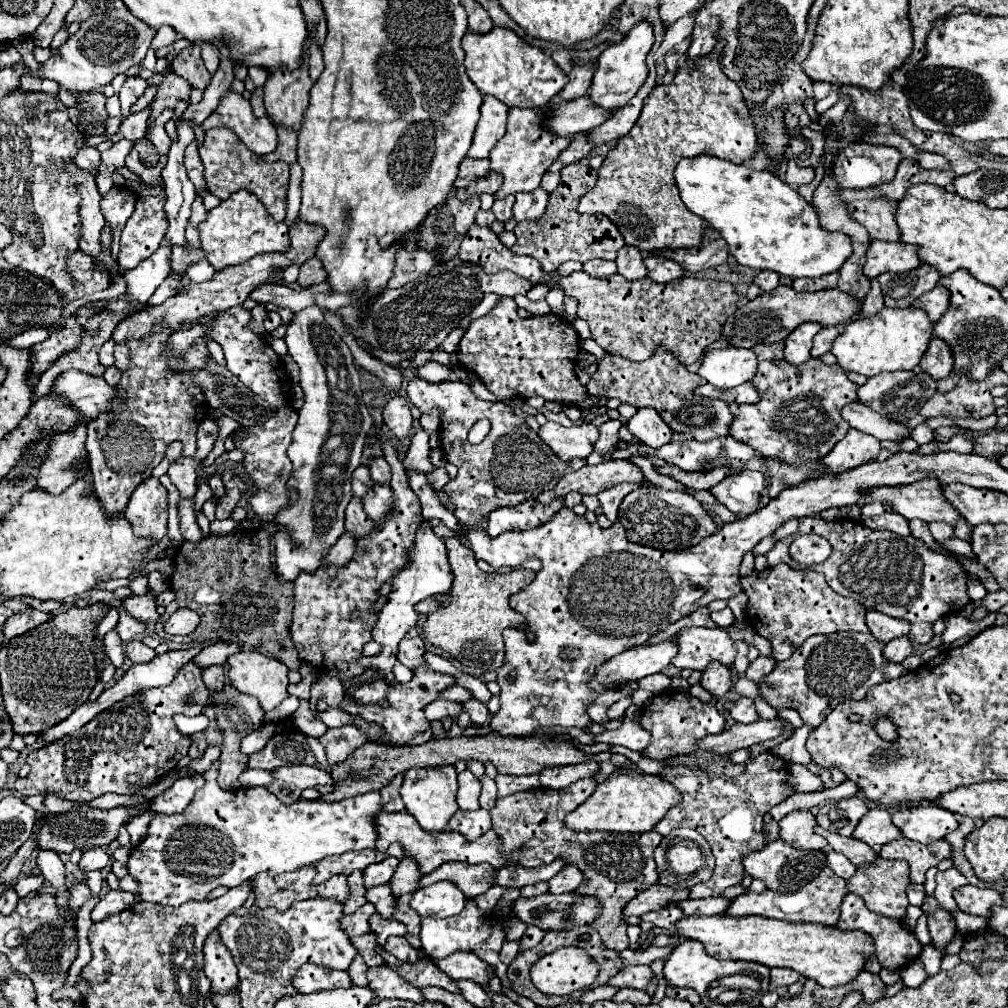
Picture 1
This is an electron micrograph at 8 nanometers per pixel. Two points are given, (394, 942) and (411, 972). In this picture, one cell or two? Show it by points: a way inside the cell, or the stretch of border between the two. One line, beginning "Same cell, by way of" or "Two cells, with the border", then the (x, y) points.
Two cells, with the border (383, 948), (387, 953), (394, 955), (395, 959), (403, 960), (403, 963), (414, 963), (421, 959)

